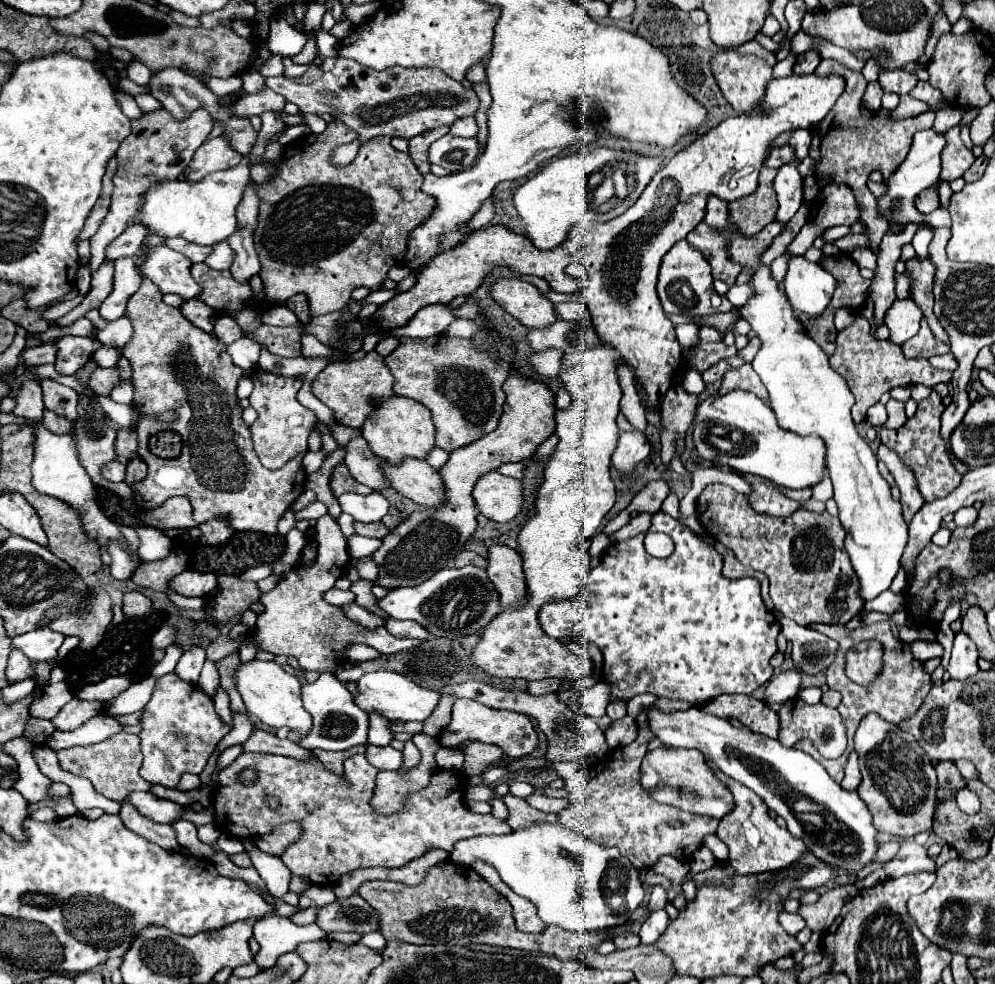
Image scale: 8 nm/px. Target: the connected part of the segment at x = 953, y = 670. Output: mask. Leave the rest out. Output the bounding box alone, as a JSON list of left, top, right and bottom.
[947,631,979,679]

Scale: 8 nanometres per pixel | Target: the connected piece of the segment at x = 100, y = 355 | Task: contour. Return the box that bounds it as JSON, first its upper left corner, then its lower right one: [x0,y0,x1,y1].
[93,347,121,367]

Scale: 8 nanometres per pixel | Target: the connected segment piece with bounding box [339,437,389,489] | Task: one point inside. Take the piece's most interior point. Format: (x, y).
(362, 464)

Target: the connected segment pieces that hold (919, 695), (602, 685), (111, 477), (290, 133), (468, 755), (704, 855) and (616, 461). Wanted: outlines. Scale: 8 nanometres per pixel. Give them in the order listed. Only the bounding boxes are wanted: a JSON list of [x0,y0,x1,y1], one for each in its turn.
[[811,624,931,783],[579,681,611,717],[101,459,125,483],[279,125,311,145],[463,743,503,777],[690,845,715,877],[613,431,651,473]]

